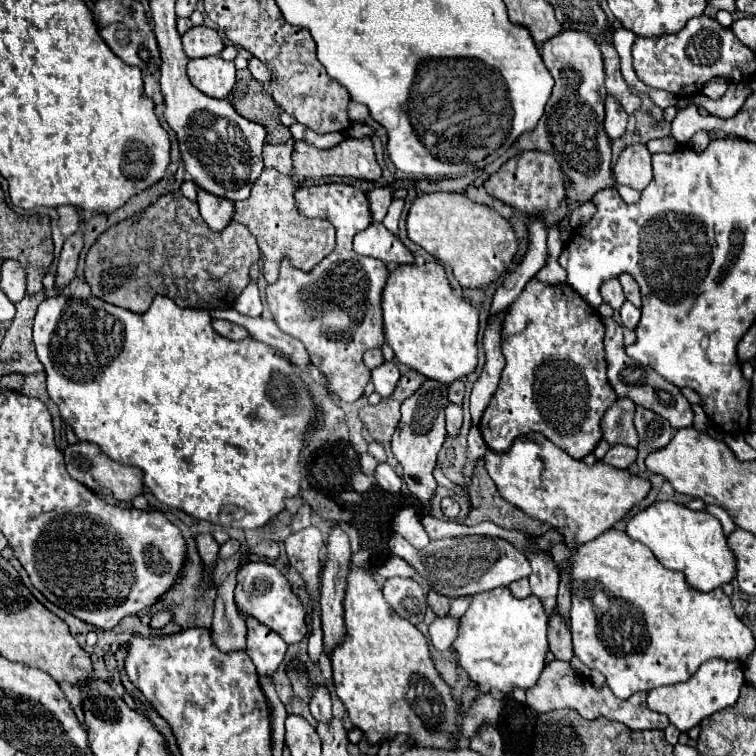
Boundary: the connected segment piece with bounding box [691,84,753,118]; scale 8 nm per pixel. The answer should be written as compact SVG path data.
M731 84L729 90L719 100L711 100L705 96L693 96L691 102L695 106L703 106L709 114L715 114L721 118L731 118L743 106L743 102L749 98L751 92L753 90L749 88L749 84Z

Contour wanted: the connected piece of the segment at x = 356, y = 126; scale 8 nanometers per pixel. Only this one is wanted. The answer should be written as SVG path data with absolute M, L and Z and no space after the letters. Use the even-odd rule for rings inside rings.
M351 122L351 126L343 132L347 136L353 136L353 138L363 138L363 136L371 136L373 134L373 128L369 128L367 124L359 124L359 122Z

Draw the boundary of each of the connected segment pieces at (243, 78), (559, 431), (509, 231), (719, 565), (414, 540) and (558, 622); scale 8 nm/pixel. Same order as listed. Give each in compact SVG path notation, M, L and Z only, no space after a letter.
M247 68L237 70L237 84L233 86L227 100L243 118L265 126L269 144L283 144L291 138L289 128L285 128L279 120L281 106L271 98L265 86L251 76Z
M529 280L519 298L507 308L501 328L501 352L505 356L505 368L501 382L493 394L479 430L489 450L507 452L517 436L539 432L553 444L561 446L575 460L583 460L591 454L601 440L601 416L617 400L617 394L607 380L607 364L603 350L603 322L599 312L589 306L569 284L545 284L541 280Z
M455 192L419 194L411 202L407 214L407 236L437 260L449 264L457 282L465 288L479 288L495 282L507 272L517 250L515 232L501 214Z
M657 502L629 520L627 534L645 544L665 568L683 572L685 582L693 590L709 592L735 578L735 554L727 544L719 520L707 512L695 512L675 502Z
M403 504L393 514L393 528L397 534L401 534L407 542L411 542L415 548L423 548L429 544L429 536L421 526L419 514L411 504Z
M557 612L549 618L547 638L549 638L549 650L553 652L555 658L559 658L559 660L571 660L573 658L569 626Z

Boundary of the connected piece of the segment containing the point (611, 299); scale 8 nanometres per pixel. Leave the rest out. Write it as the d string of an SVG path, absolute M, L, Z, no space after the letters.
M611 278L611 280L603 282L601 296L603 296L603 302L609 304L613 310L619 310L625 302L625 294L623 294L623 288L621 288L617 278Z

